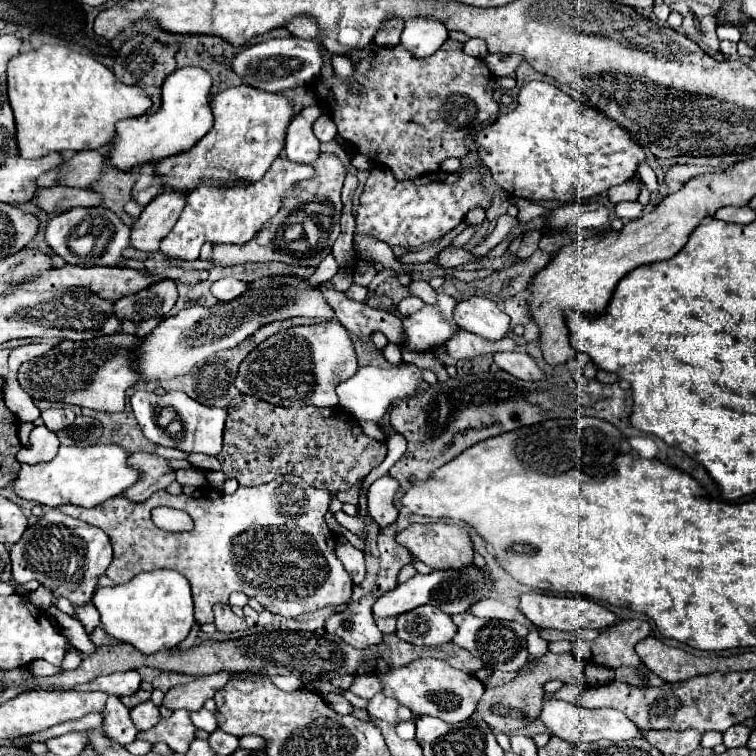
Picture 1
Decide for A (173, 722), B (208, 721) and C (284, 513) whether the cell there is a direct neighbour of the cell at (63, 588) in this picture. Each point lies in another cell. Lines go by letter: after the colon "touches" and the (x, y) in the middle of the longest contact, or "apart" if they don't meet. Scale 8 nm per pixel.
A: apart
B: apart
C: touches (95, 526)

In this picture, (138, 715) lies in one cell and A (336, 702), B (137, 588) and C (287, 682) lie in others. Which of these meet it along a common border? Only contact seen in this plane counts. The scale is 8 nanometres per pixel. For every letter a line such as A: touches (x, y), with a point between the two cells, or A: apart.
A: apart
B: apart
C: apart

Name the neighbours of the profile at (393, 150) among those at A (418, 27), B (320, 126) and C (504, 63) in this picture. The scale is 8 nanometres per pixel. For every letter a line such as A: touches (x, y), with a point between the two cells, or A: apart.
A: touches (419, 57)
B: touches (334, 123)
C: touches (488, 68)

